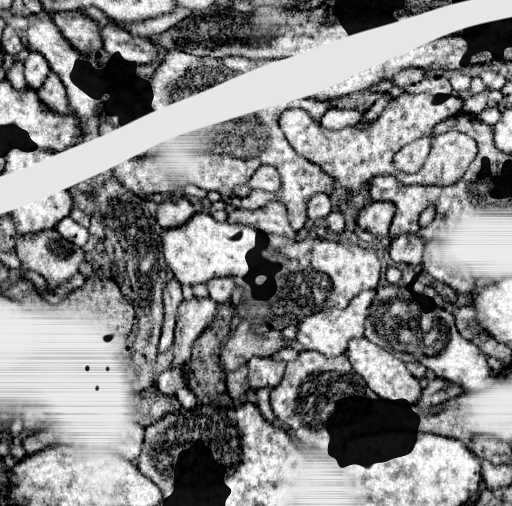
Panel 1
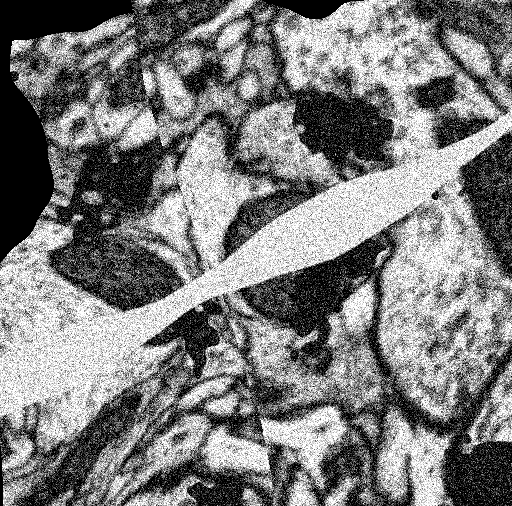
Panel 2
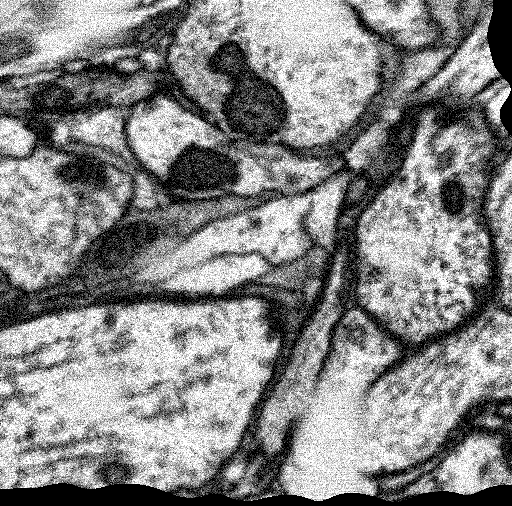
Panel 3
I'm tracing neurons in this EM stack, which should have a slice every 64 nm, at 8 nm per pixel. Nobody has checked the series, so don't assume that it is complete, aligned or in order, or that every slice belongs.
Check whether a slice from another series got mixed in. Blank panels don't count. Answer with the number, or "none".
1

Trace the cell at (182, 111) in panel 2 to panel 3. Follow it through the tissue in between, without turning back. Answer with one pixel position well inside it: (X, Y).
(151, 60)

